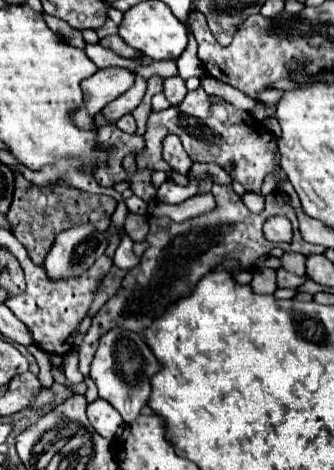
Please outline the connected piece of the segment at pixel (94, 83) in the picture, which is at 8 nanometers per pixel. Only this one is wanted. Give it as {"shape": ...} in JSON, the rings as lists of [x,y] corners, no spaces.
{"shape":[[[104,67],[96,71],[92,77],[82,81],[84,91],[84,109],[76,113],[74,121],[82,129],[90,129],[94,123],[94,115],[106,107],[110,101],[126,93],[136,81],[136,73],[124,67]]]}

